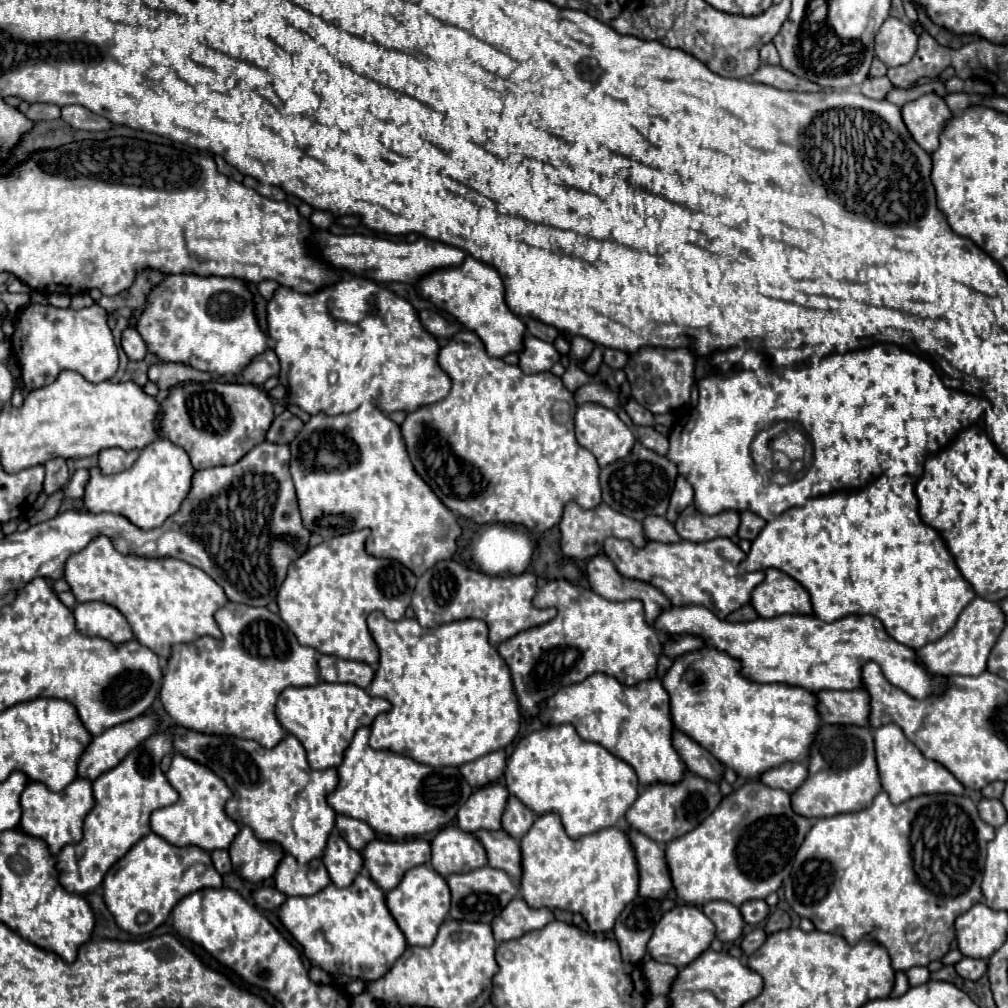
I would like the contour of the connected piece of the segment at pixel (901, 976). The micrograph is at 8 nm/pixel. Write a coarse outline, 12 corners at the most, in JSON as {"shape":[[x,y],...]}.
{"shape":[[896,972],[890,996],[902,996],[910,988],[904,972]]}

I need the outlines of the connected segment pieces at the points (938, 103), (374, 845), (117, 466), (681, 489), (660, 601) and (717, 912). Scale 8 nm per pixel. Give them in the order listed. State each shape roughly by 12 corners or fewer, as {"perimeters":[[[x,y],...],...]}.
{"perimeters":[[[924,94],[900,110],[908,132],[926,152],[938,148],[952,116],[944,100]],[[372,840],[364,870],[384,890],[430,862],[426,840]],[[106,448],[100,452],[102,474],[130,468],[140,450]],[[678,476],[670,496],[666,518],[676,522],[678,514],[694,502],[694,490]],[[604,554],[588,560],[590,588],[608,600],[640,600],[648,624],[670,606],[652,584],[624,578]],[[726,900],[704,904],[704,914],[714,922],[722,942],[742,934],[744,920]]]}

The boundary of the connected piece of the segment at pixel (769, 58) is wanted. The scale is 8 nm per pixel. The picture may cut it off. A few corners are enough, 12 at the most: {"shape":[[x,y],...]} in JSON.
{"shape":[[762,46],[760,60],[764,64],[780,64],[776,46]]}

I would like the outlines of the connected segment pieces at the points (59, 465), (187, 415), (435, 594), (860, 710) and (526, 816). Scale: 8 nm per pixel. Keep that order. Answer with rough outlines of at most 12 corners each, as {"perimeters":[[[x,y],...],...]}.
{"perimeters":[[[64,458],[44,464],[44,492],[50,496],[66,486],[68,466]],[[186,382],[158,436],[192,468],[236,464],[264,442],[272,402],[252,384]],[[442,560],[418,578],[412,608],[426,628],[488,624],[490,644],[540,626],[536,576],[488,576]],[[820,690],[822,722],[868,726],[864,690]],[[516,796],[508,798],[502,828],[520,840],[534,822]]]}

